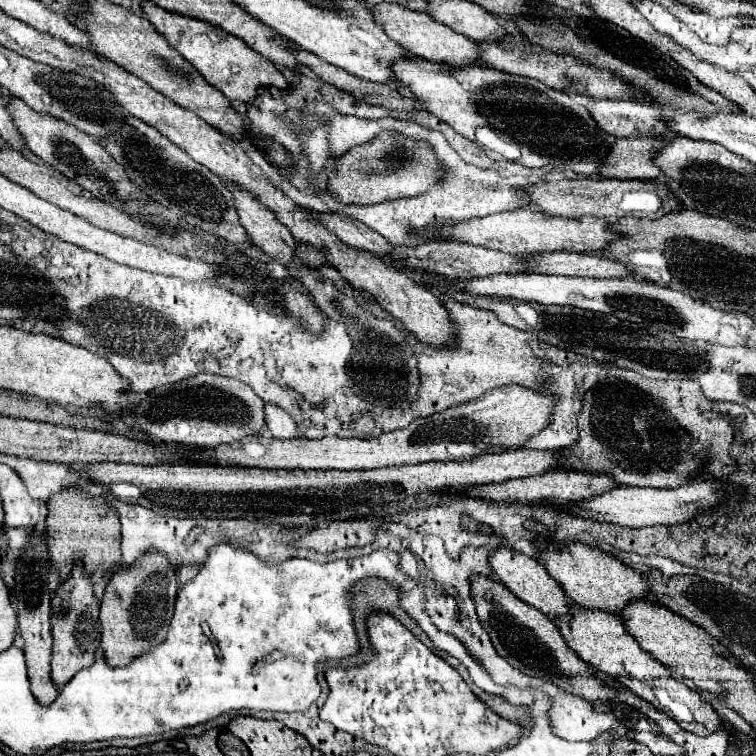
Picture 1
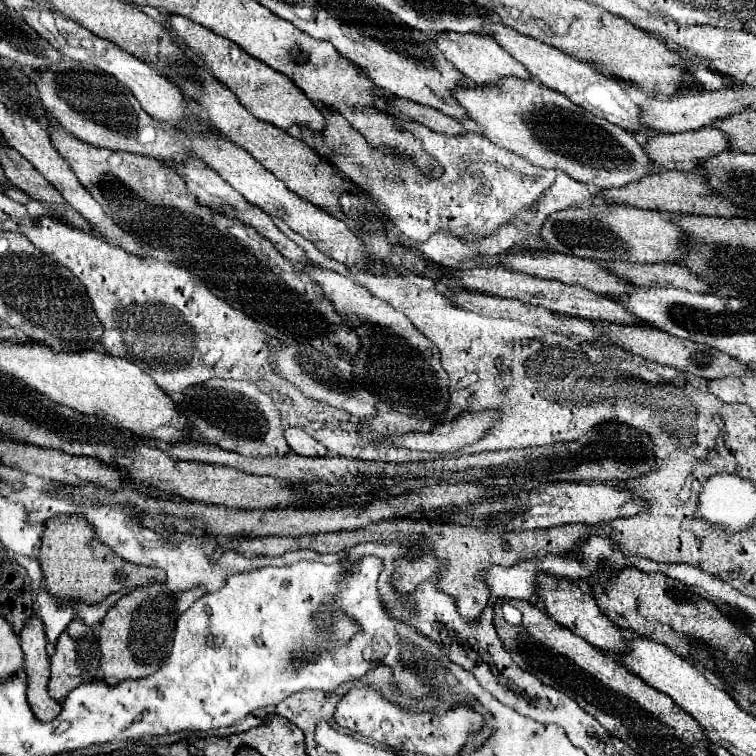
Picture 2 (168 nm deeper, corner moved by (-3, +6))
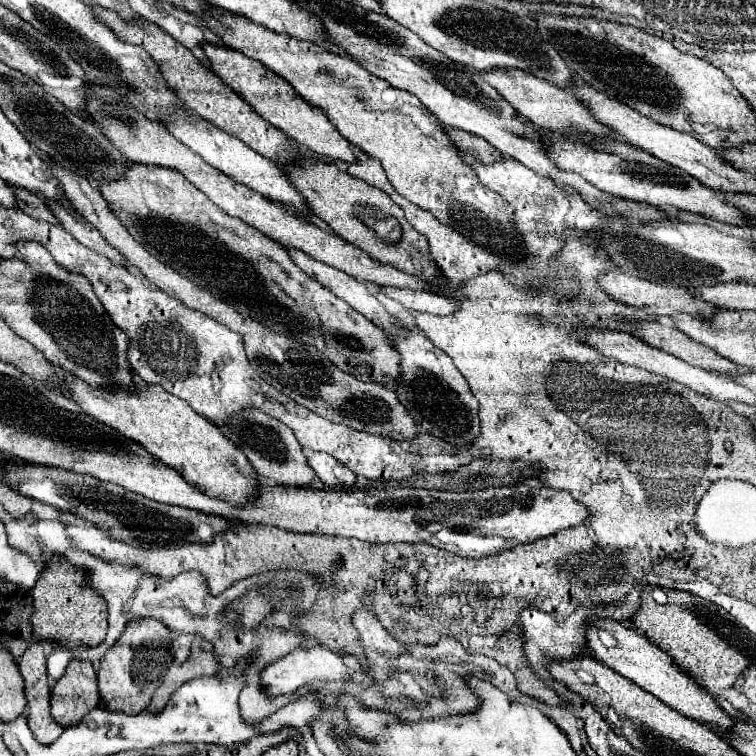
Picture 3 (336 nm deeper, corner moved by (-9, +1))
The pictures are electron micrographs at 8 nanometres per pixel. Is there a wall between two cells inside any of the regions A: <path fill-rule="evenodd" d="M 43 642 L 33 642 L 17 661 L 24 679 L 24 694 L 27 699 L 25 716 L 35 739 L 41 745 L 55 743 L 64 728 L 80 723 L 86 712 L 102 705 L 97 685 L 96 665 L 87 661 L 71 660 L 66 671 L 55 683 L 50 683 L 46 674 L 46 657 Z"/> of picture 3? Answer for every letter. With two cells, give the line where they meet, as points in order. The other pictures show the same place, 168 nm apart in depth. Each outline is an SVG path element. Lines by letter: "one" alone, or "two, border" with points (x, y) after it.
A: two, border (52, 685), (50, 688), (50, 714), (63, 728)

